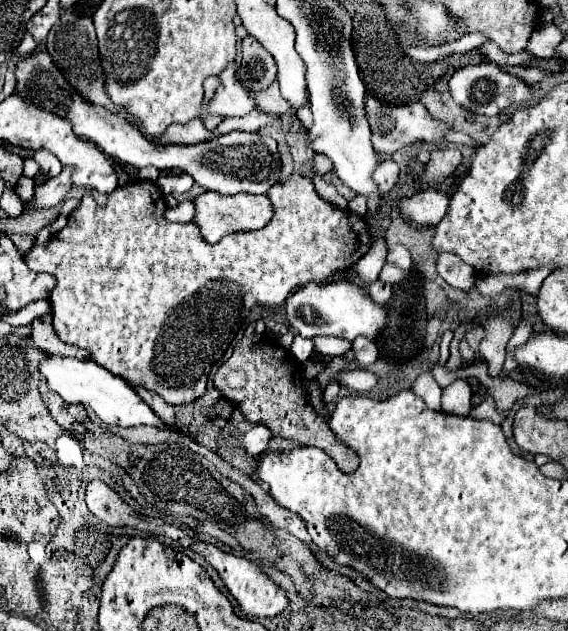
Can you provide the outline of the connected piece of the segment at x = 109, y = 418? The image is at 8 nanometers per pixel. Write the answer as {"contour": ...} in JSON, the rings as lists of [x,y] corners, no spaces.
{"contour":[[[47,355],[47,359],[39,365],[39,371],[45,377],[51,391],[61,395],[67,403],[83,403],[91,407],[107,425],[119,425],[119,427],[149,425],[157,429],[179,429],[179,425],[171,427],[161,417],[157,417],[155,411],[137,395],[137,391],[129,383],[125,383],[125,379],[109,373],[95,361],[79,361],[71,357]]]}

